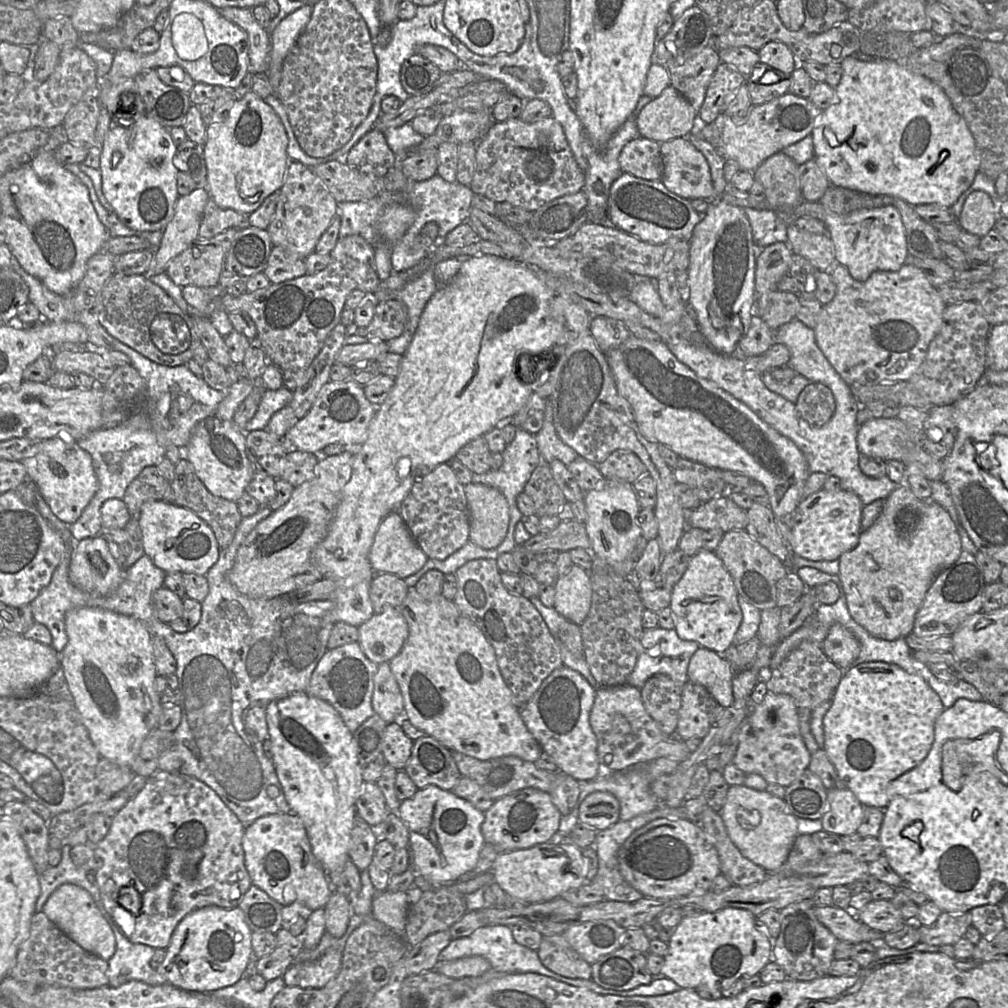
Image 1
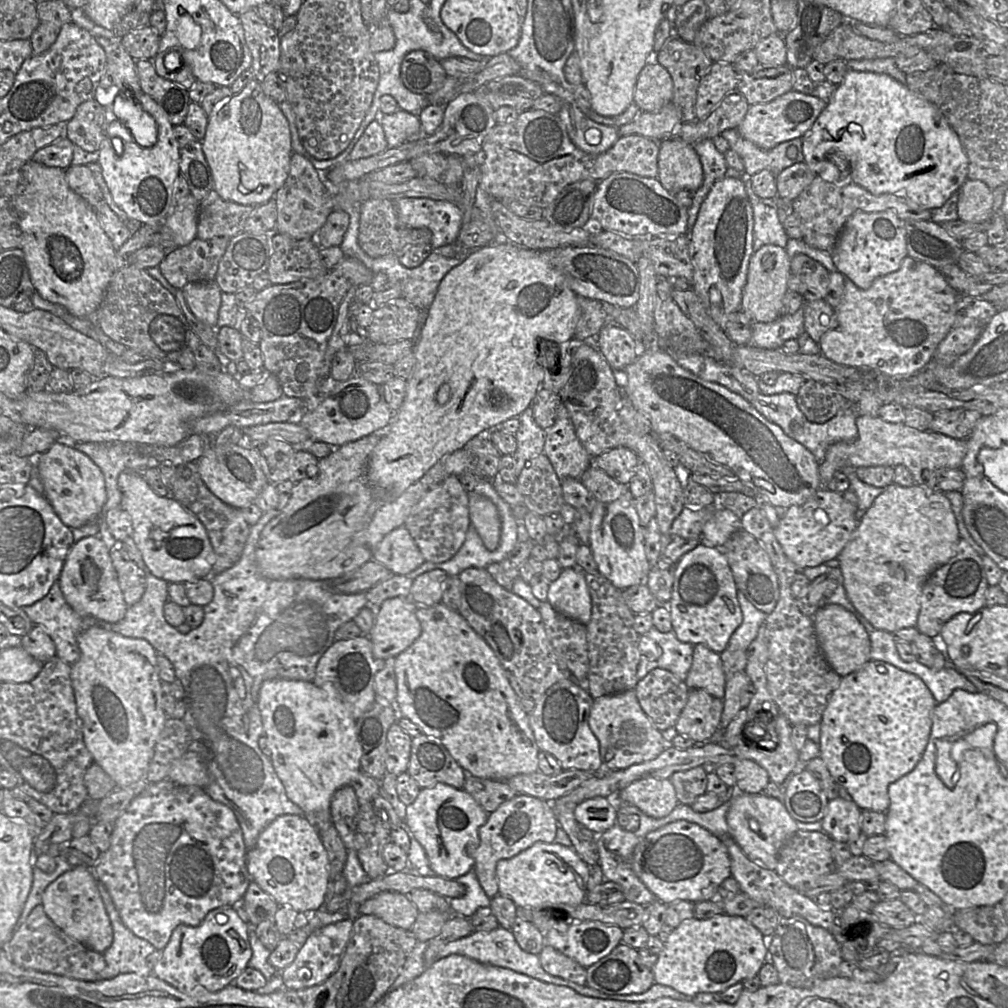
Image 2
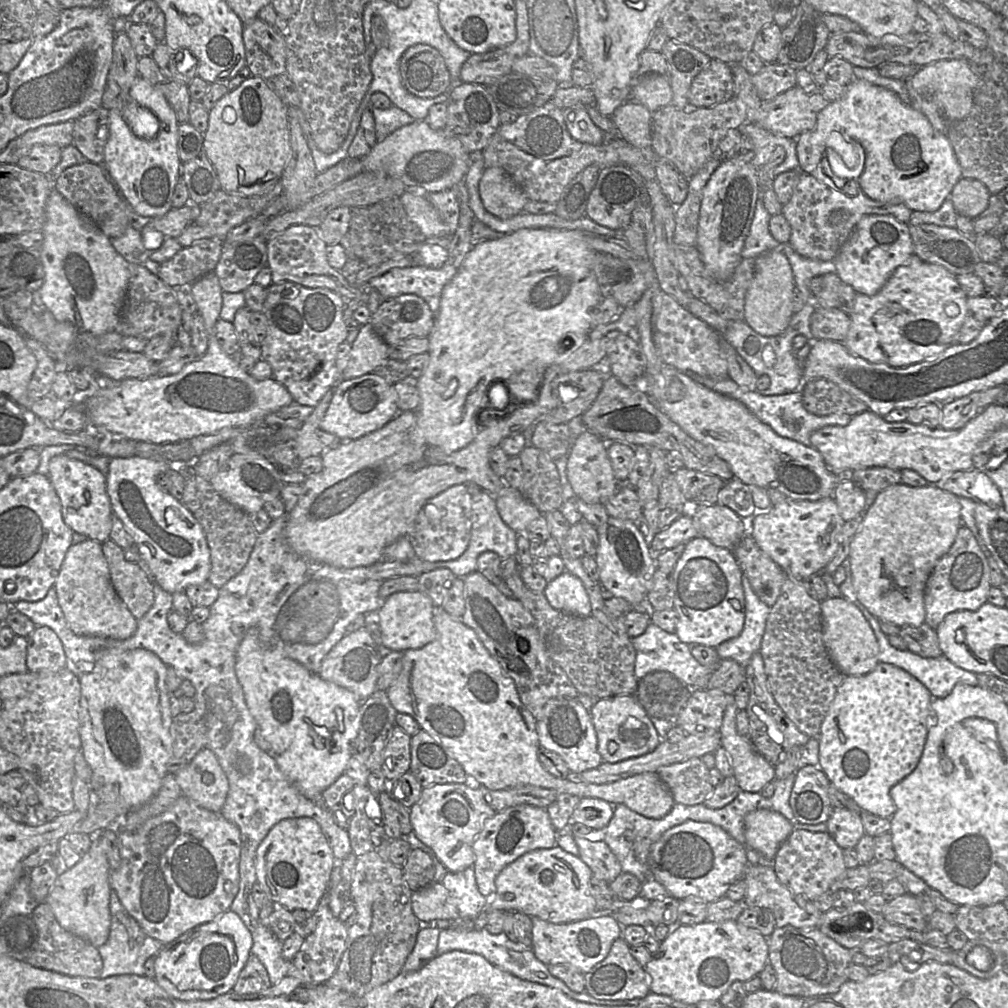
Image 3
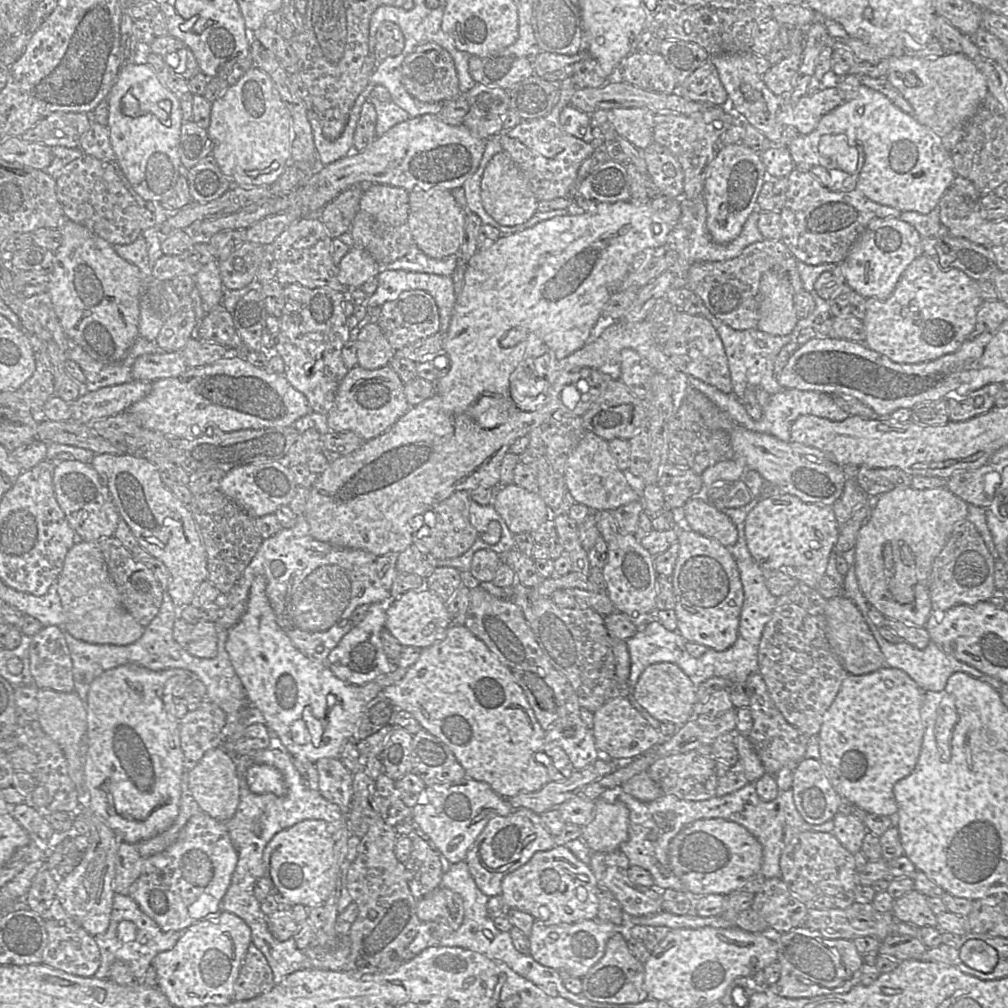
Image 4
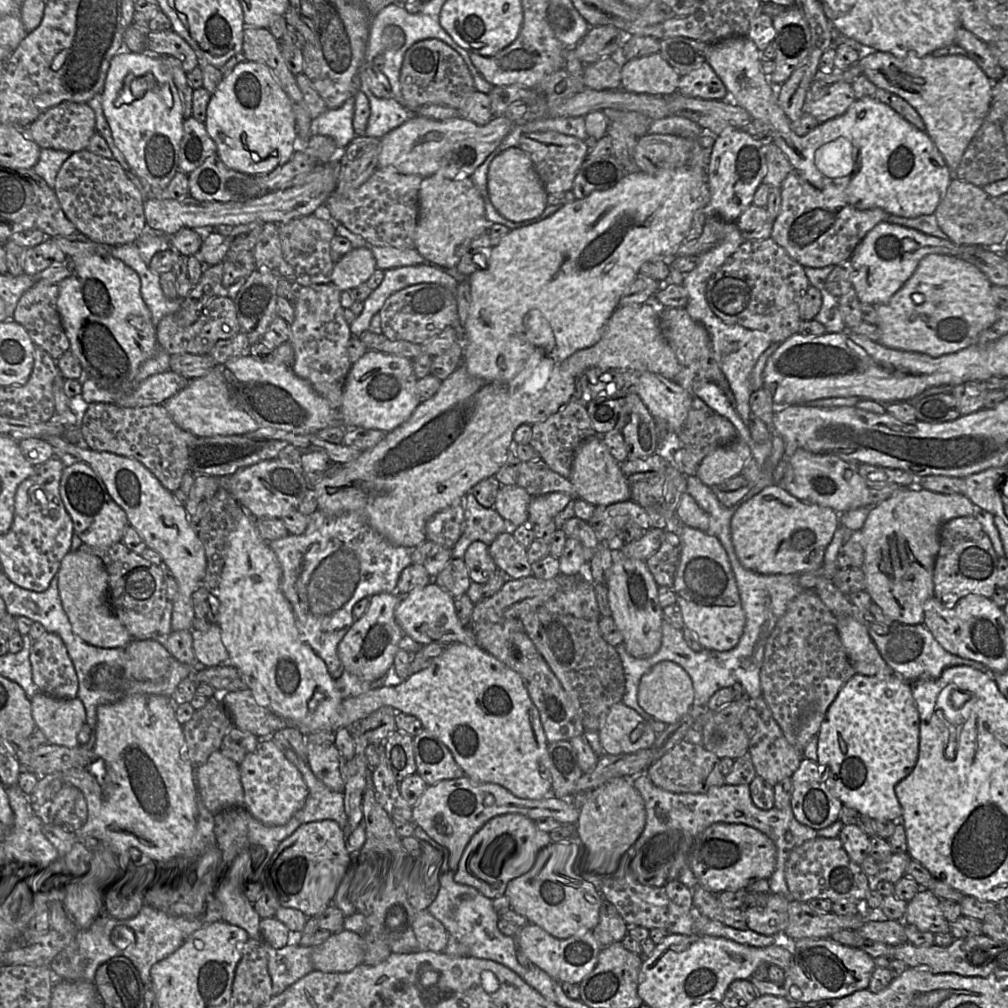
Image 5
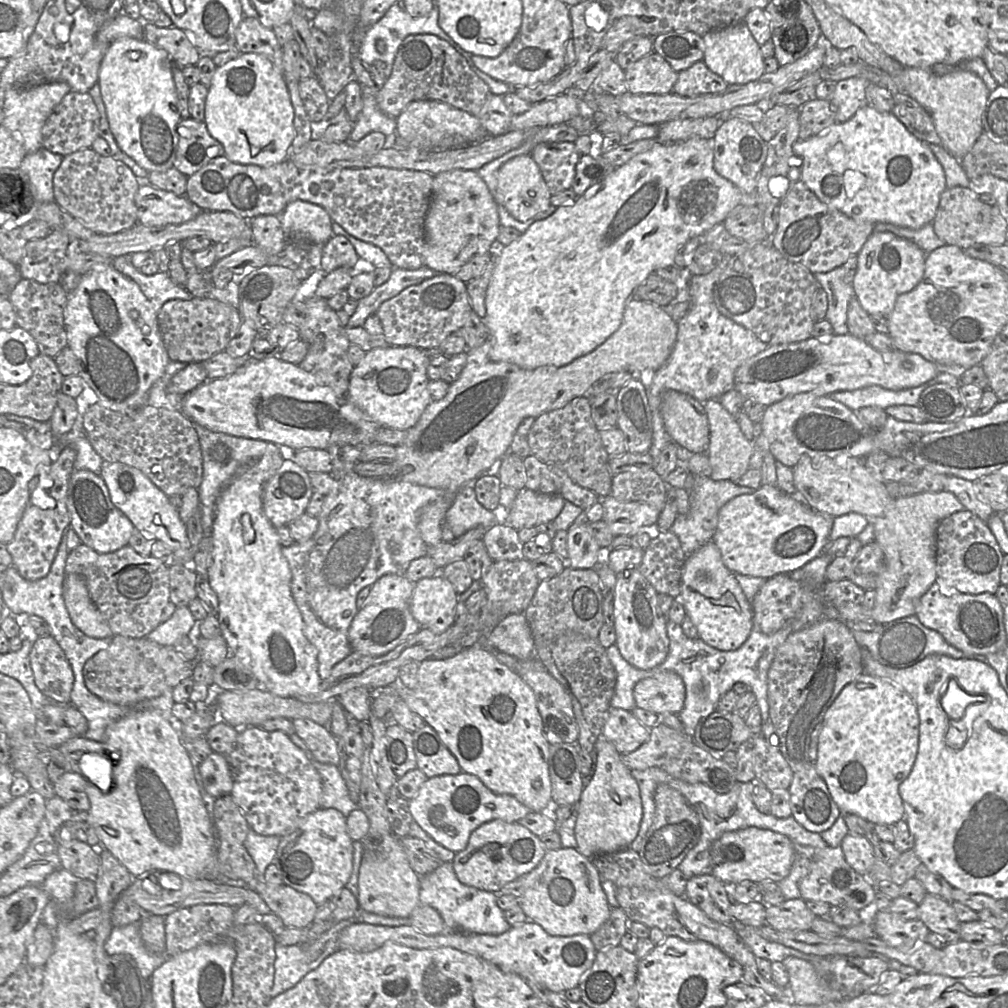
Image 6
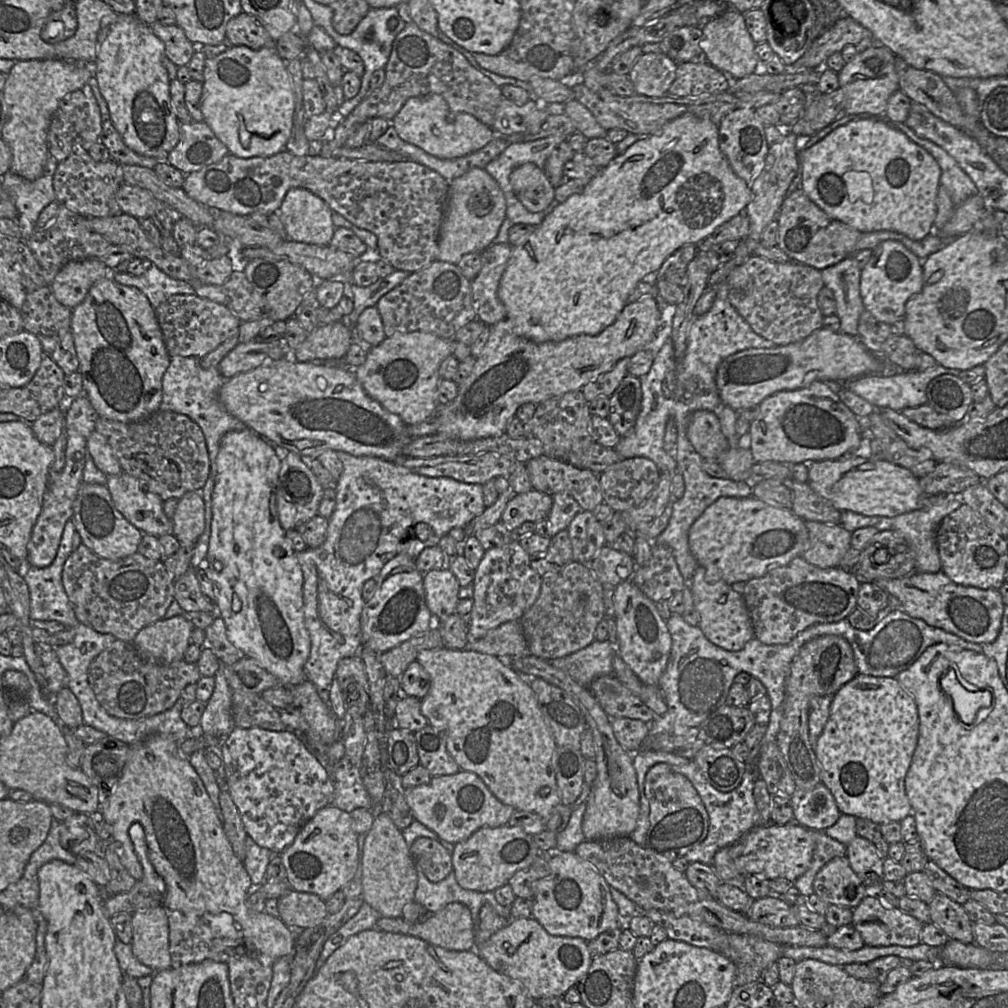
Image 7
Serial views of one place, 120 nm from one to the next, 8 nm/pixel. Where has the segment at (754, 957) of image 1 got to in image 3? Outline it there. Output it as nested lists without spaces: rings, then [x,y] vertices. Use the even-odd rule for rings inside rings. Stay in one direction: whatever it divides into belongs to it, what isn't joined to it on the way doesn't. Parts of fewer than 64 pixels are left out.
[[[737,920],[704,921],[674,926],[659,950],[645,966],[650,992],[667,995],[686,1004],[719,1000],[735,981],[745,982],[769,963],[768,939]]]

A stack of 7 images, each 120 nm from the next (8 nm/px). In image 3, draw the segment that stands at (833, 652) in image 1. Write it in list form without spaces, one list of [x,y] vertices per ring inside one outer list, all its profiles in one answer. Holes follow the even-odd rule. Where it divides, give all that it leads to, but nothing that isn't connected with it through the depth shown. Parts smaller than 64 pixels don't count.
[[[843,596],[821,601],[822,640],[829,658],[845,675],[865,675],[871,672],[879,661],[879,645],[870,624],[860,609]]]

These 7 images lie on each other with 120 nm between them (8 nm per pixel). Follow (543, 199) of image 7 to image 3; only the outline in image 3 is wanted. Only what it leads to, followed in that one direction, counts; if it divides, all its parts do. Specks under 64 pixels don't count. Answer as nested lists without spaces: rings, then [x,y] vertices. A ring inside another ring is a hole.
[[[500,167],[484,170],[479,192],[485,209],[501,219],[522,213],[525,204],[530,200],[512,177]]]

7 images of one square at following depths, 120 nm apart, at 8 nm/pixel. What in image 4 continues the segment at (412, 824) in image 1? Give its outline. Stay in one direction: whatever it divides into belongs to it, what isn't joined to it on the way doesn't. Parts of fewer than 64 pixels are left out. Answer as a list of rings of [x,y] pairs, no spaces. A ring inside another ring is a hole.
[[[466,777],[459,781],[426,786],[422,799],[412,807],[412,818],[447,860],[454,864],[465,860],[468,850],[492,818],[507,816],[513,810],[508,798],[498,795],[487,783]]]

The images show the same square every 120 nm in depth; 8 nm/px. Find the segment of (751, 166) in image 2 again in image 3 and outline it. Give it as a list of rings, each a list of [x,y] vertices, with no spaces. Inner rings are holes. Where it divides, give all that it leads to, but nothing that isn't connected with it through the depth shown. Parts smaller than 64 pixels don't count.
[[[745,122],[740,128],[741,134],[748,136],[754,145],[755,155],[750,162],[756,169],[768,163],[773,151],[783,147],[786,151],[785,160],[773,169],[774,177],[783,172],[799,169],[796,150],[796,139],[776,135],[756,123]]]

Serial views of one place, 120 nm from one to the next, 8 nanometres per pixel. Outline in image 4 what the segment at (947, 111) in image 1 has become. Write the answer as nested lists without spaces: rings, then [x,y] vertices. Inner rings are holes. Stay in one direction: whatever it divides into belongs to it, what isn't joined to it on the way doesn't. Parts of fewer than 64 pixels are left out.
[[[863,84],[859,87],[856,98],[842,103],[825,114],[811,133],[800,134],[785,146],[780,146],[788,148],[795,169],[812,174],[820,182],[820,177],[811,171],[814,167],[837,169],[834,161],[822,156],[819,152],[819,140],[826,134],[845,134],[849,144],[860,145],[863,148],[865,160],[857,178],[856,190],[869,200],[900,212],[914,211],[929,214],[938,208],[940,199],[953,185],[956,178],[951,152],[944,148],[940,138],[928,127],[920,124],[914,116],[903,112],[884,94]]]

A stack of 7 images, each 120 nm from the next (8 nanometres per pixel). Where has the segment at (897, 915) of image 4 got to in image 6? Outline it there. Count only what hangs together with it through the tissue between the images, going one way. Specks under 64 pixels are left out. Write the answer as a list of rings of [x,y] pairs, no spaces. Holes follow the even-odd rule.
[[[927,893],[918,906],[920,919],[931,932],[942,935],[949,942],[960,937],[960,921],[951,903],[943,898]]]

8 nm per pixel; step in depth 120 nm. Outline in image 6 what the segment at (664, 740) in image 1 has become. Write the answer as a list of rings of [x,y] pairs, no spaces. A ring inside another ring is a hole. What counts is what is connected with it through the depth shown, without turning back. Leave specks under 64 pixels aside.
[[[610,707],[602,737],[610,741],[620,754],[628,754],[649,739],[650,729],[630,711]]]

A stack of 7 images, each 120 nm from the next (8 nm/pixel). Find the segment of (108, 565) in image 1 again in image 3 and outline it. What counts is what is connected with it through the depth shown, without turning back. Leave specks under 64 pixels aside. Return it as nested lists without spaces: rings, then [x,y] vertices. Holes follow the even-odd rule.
[[[86,539],[69,547],[57,576],[55,588],[68,626],[75,634],[125,640],[136,632],[138,620],[112,584],[100,542]]]

